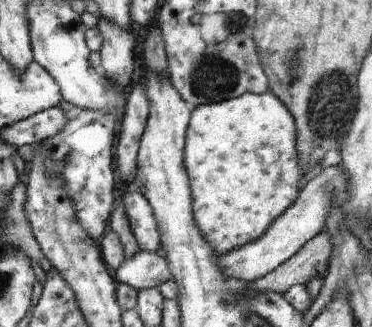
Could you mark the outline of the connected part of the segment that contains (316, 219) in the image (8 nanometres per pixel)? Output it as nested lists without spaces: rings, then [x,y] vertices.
[[[340,164],[321,169],[313,179],[307,180],[296,201],[269,226],[264,236],[217,258],[221,271],[226,277],[249,283],[272,273],[274,269],[300,252],[318,233],[326,230],[326,222],[330,218],[331,211],[336,208],[343,210],[349,202],[351,197],[349,186],[349,174],[342,170]]]

